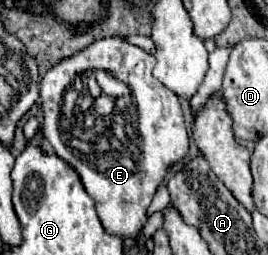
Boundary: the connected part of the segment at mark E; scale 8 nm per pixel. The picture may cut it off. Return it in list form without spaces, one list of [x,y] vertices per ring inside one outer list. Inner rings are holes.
[[[107,37],[53,65],[45,73],[39,89],[45,139],[55,153],[79,173],[85,191],[97,201],[97,215],[105,231],[121,239],[139,239],[147,221],[147,207],[157,187],[167,171],[189,153],[189,135],[179,99],[153,77],[153,67],[153,55],[129,45],[121,37]],[[95,69],[103,69],[131,87],[131,97],[137,107],[135,127],[115,125],[113,97],[105,93],[97,99],[91,97],[87,79]]]

